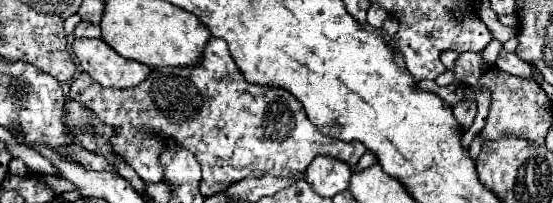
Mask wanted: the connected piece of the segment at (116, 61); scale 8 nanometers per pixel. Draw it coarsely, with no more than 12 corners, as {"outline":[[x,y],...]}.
{"outline":[[75,38],[83,72],[101,86],[133,88],[147,64],[125,60],[101,38]]}

